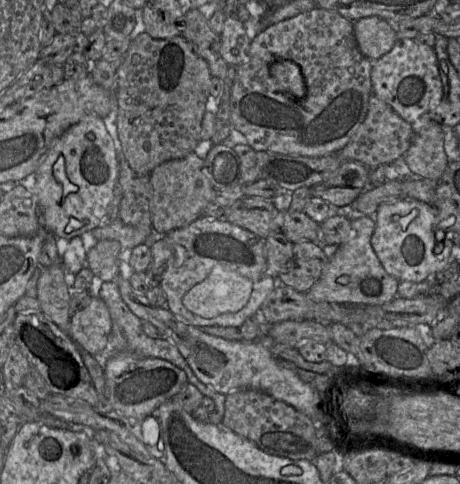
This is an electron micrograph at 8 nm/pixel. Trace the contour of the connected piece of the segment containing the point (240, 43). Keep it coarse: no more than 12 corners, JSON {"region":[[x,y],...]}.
{"region":[[235,16],[226,17],[221,56],[229,66],[247,60],[251,40]]}

